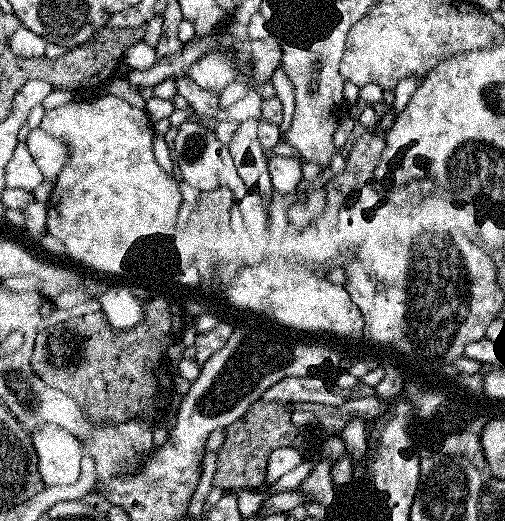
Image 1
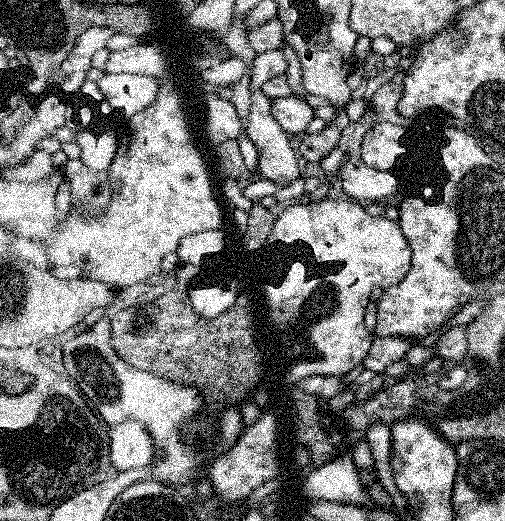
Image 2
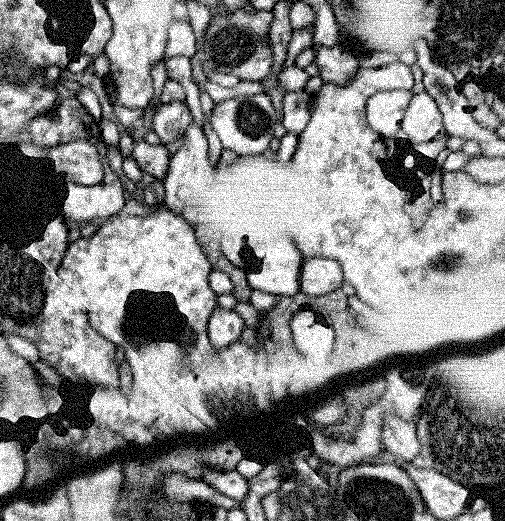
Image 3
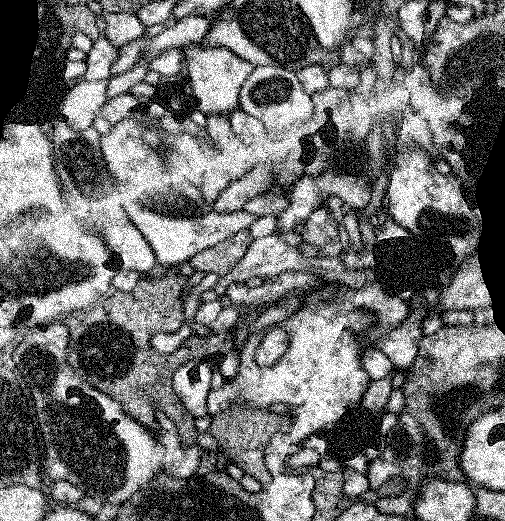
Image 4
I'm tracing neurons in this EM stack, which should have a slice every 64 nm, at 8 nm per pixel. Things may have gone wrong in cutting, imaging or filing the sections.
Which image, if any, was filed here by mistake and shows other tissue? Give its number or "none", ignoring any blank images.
none

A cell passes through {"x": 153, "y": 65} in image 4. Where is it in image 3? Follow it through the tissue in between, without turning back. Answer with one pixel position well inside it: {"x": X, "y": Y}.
{"x": 295, "y": 79}

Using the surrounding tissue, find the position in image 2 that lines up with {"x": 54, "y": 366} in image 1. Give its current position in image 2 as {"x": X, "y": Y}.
{"x": 132, "y": 344}

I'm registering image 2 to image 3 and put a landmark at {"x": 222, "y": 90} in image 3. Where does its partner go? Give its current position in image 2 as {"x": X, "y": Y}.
{"x": 219, "y": 85}

